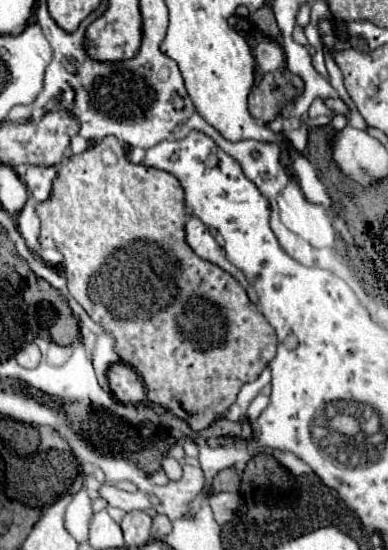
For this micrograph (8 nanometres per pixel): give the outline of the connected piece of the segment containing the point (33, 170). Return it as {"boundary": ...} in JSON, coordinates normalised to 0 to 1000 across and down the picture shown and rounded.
{"boundary":[[[72,302],[62,331],[72,338],[72,345],[82,349],[93,367],[113,367],[129,360],[134,353],[134,327],[144,324],[149,305],[93,305],[93,302]]]}

